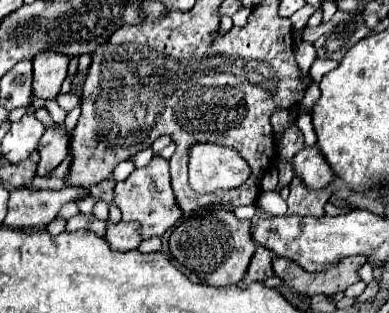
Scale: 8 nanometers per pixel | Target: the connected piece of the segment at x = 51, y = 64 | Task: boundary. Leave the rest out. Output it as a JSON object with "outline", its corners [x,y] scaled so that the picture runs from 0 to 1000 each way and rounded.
{"outline":[[[100,173],[85,192],[85,294],[90,313],[136,319],[172,243],[177,185],[157,173]]]}

